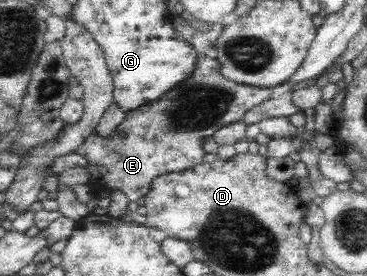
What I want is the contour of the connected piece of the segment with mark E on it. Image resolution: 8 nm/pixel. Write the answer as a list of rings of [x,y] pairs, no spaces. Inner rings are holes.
[[[198,55],[192,73],[184,81],[161,98],[129,110],[110,135],[103,137],[93,130],[74,153],[85,159],[87,184],[93,193],[107,188],[109,192],[124,194],[128,202],[135,202],[148,193],[154,178],[203,163],[205,138],[228,123],[243,120],[245,112],[270,98],[270,89],[231,82],[219,72],[216,59]]]

